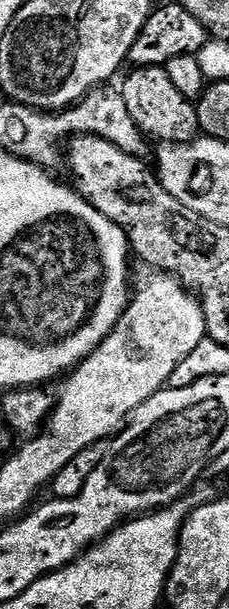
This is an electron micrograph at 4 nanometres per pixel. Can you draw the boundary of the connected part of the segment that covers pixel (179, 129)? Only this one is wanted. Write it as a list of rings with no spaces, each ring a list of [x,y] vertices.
[[[164,66],[138,67],[130,72],[125,84],[120,84],[119,90],[123,101],[127,101],[127,110],[130,111],[135,125],[139,125],[146,137],[158,135],[162,144],[192,143],[198,138],[201,126],[197,120],[194,100],[183,97],[183,93],[175,89],[171,77],[167,77]]]

